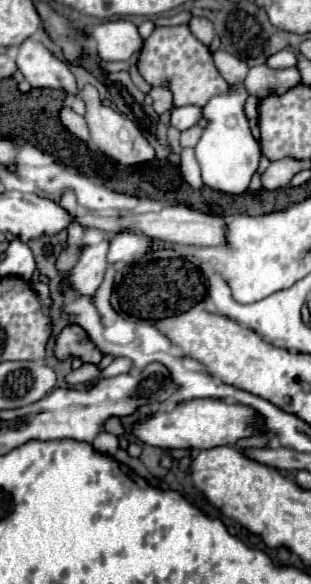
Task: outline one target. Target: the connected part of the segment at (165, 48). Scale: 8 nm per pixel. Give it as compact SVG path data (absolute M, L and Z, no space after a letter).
M187 25L179 27L155 27L151 37L145 41L145 49L141 47L137 69L141 77L151 87L167 87L173 93L173 105L199 105L203 107L213 95L221 95L229 91L229 83L217 71L211 51L193 37Z

